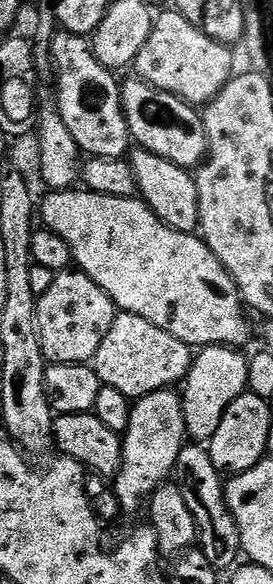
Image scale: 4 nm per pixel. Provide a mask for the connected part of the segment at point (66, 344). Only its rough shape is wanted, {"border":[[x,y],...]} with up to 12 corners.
{"border":[[81,270],[38,298],[50,364],[90,364],[112,298]]}

